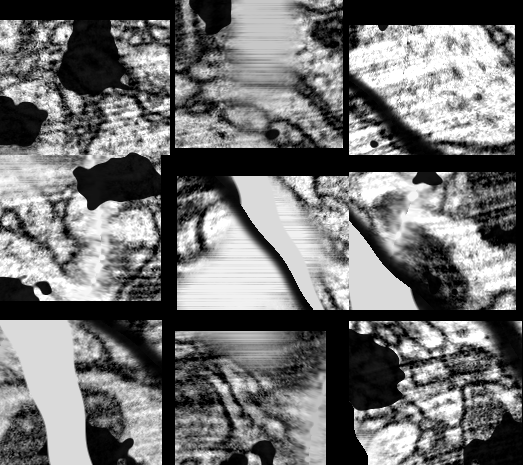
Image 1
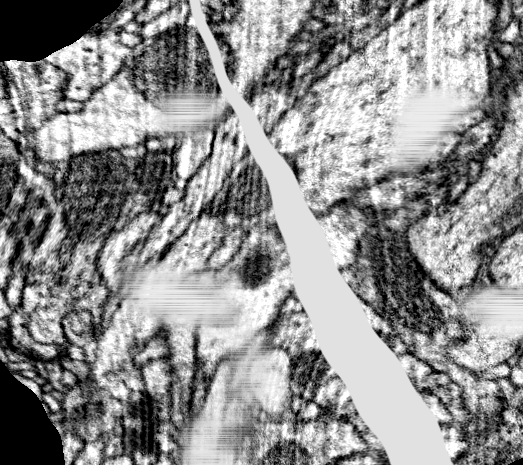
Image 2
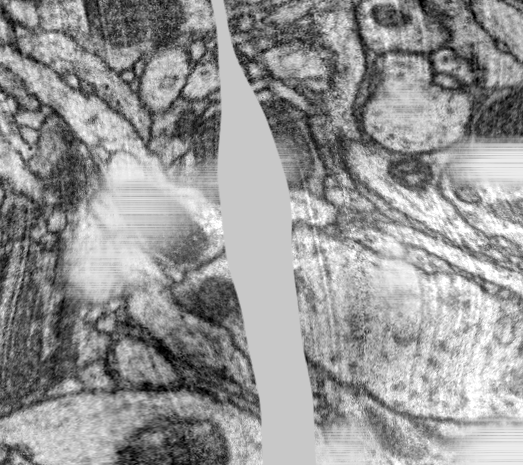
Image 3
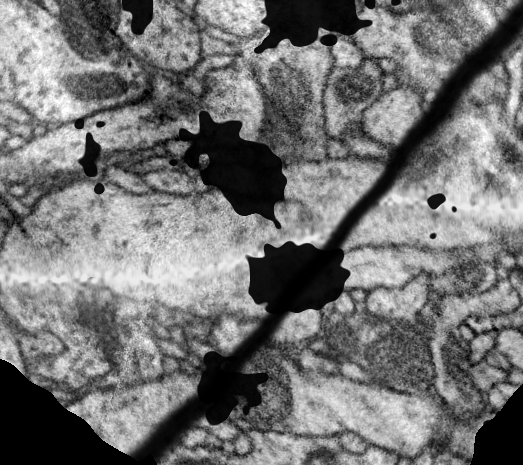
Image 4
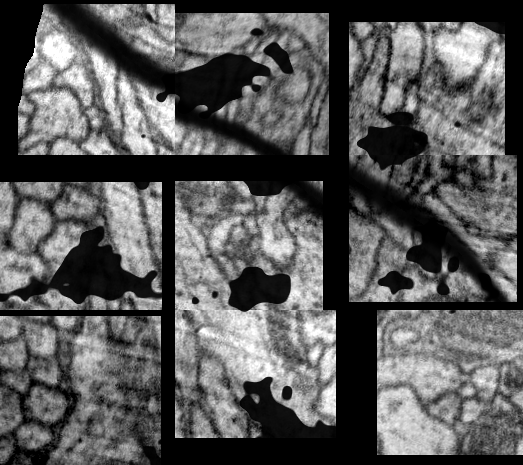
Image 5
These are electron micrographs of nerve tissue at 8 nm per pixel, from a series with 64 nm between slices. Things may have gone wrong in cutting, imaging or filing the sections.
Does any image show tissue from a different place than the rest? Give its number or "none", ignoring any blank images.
5

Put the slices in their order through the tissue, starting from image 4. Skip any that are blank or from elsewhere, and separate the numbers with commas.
4, 2, 1, 3

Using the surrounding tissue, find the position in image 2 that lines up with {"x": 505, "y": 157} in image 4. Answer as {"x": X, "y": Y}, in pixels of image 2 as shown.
{"x": 148, "y": 425}

